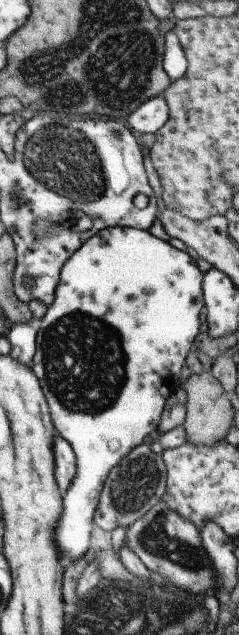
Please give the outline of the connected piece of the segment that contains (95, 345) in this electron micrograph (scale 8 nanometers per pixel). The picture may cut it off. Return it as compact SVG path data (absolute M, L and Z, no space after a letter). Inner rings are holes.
M131 227L104 228L103 232L97 232L93 238L88 238L64 263L59 275L53 302L47 307L47 312L37 323L36 353L32 358L30 369L39 379L43 394L47 399L51 420L57 432L73 449L76 456L76 475L71 486L63 493L63 510L59 522L56 524L56 547L65 564L74 563L74 560L82 559L89 550L90 533L94 521L101 490L107 475L115 468L122 458L125 458L136 446L143 444L147 436L155 436L160 425L162 412L167 399L181 386L181 370L186 362L187 355L192 350L193 343L201 332L199 314L204 306L202 291L202 276L204 273L196 263L196 256L177 243L163 241L149 231Z

